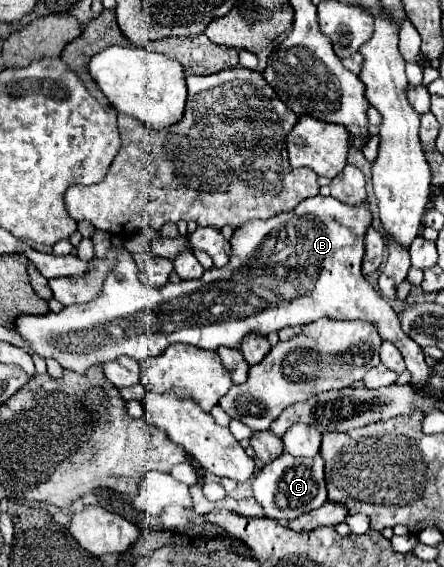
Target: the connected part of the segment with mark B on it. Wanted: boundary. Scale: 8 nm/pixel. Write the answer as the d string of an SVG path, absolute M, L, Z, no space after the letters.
M312 196L302 200L292 212L276 214L268 220L252 220L234 230L230 238L232 254L224 268L206 270L198 280L180 280L178 284L168 282L160 288L144 286L138 278L138 268L132 254L118 246L116 266L106 276L102 292L88 304L68 306L62 312L48 312L44 316L20 316L16 320L16 330L34 348L34 354L42 358L56 358L64 368L78 374L86 372L94 364L104 364L120 356L134 358L138 362L162 354L170 344L184 342L204 350L218 350L220 346L240 348L242 338L248 332L260 332L268 336L286 326L298 326L316 322L316 318L336 318L336 320L364 320L376 326L382 340L392 342L404 356L406 368L412 372L412 384L424 386L428 378L428 366L424 362L422 348L404 334L400 328L400 318L392 306L380 296L378 290L362 276L362 256L364 256L364 234L372 224L372 212L366 206L344 206L344 202L328 196Z

